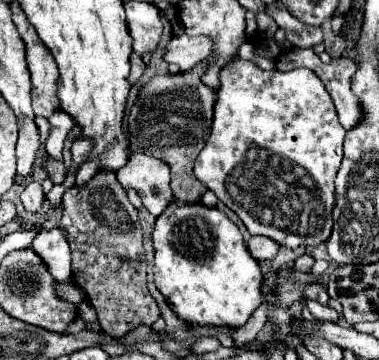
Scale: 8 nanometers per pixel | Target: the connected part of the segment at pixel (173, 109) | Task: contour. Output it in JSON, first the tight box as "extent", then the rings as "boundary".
{"extent":[128,62,216,204],"boundary":[[[199,62],[188,72],[180,72],[174,76],[154,76],[140,88],[138,98],[128,116],[130,150],[164,160],[170,166],[174,198],[184,204],[200,202],[204,192],[208,190],[194,176],[194,162],[210,134],[216,102],[216,92],[200,82],[200,74],[205,71],[206,65]]]}

